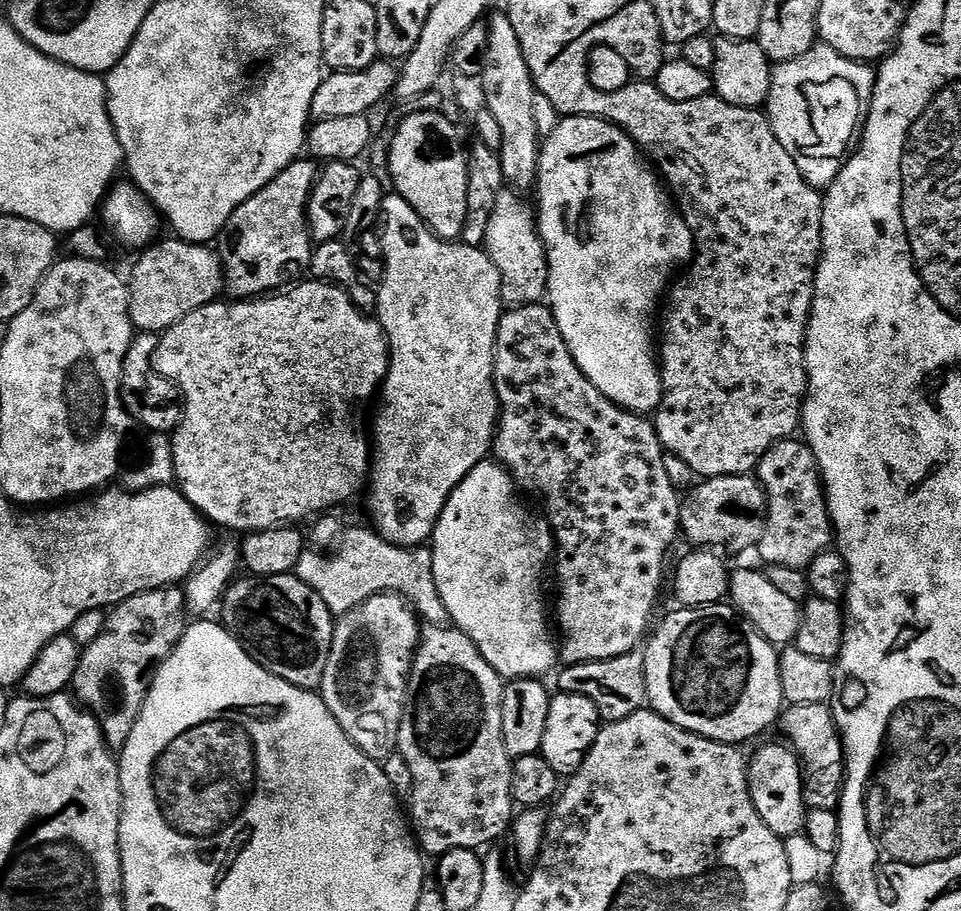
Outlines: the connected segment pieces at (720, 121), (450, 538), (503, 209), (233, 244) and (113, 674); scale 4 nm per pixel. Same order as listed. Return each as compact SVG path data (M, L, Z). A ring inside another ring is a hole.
M629 86L613 92L602 92L592 87L588 116L597 116L599 120L607 120L616 128L621 128L657 169L664 168L663 183L692 232L694 255L683 273L685 276L671 285L663 305L664 321L658 324L658 367L664 394L660 397L660 407L654 413L656 433L665 453L669 457L677 456L690 471L697 472L697 477L742 476L755 469L767 448L780 440L789 439L795 433L792 431L795 428L797 431L802 424L804 394L808 391L808 375L804 369L804 336L808 332L808 315L812 313L816 266L820 263L824 202L821 193L806 182L794 158L786 154L786 149L782 147L782 142L778 142L763 111L734 106L715 94L694 98L694 102L670 102L670 98L666 98L654 86L640 87L644 88Z
M495 459L484 460L474 466L474 470L470 470L450 494L436 529L432 531L430 547L434 582L438 582L438 594L442 594L442 602L446 602L449 621L472 639L482 658L494 666L500 677L531 680L544 678L558 664L558 644L548 633L550 616L544 613L544 584L540 581L544 571L547 568L549 571L554 556L554 537L547 519L531 516L519 498L509 472Z
M512 190L500 193L498 202L494 202L494 210L490 214L490 222L484 228L483 248L494 262L499 272L501 301L513 307L523 304L541 303L547 295L548 288L548 258L545 254L544 239L540 236L540 225L537 213L527 204L523 195Z
M315 159L295 160L278 174L278 178L274 178L274 182L258 190L258 194L234 210L227 228L218 237L218 255L224 265L226 292L232 295L229 297L260 298L275 293L281 286L295 281L299 272L307 273L311 269L314 241L308 231L308 196L317 175Z
M169 586L139 592L115 605L107 613L102 634L98 634L98 638L94 638L94 642L90 642L90 646L81 651L78 670L70 688L75 699L96 717L109 748L123 750L126 746L130 730L134 730L134 722L138 722L138 714L146 702L156 671L160 669L165 658L176 649L178 641L184 637L184 616L186 617L186 605L183 587Z

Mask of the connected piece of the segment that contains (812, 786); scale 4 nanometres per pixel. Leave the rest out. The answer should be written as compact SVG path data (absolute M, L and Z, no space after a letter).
M788 704L778 721L778 728L784 731L783 739L793 752L800 757L800 767L804 770L804 802L809 809L836 810L840 807L840 796L844 792L844 744L832 717L831 707L822 704Z

